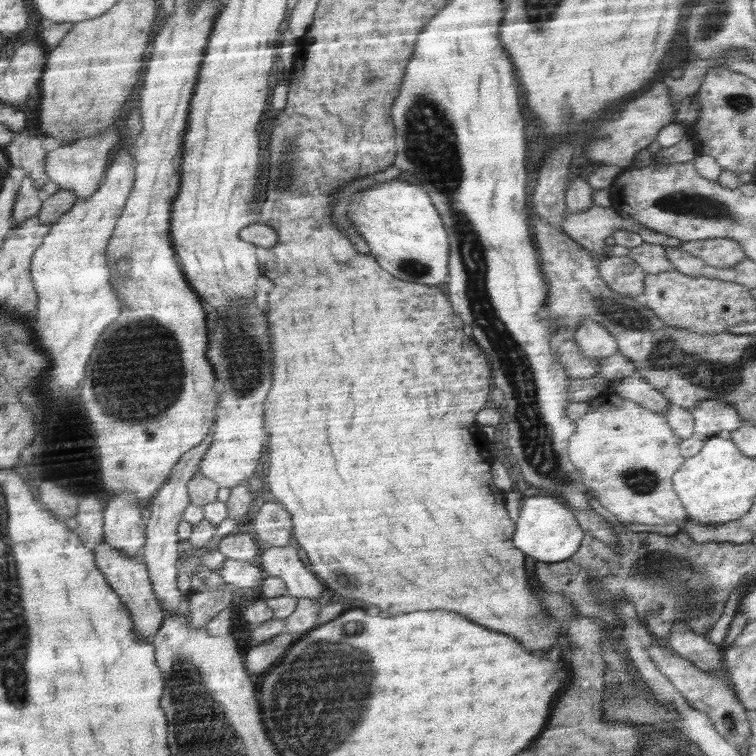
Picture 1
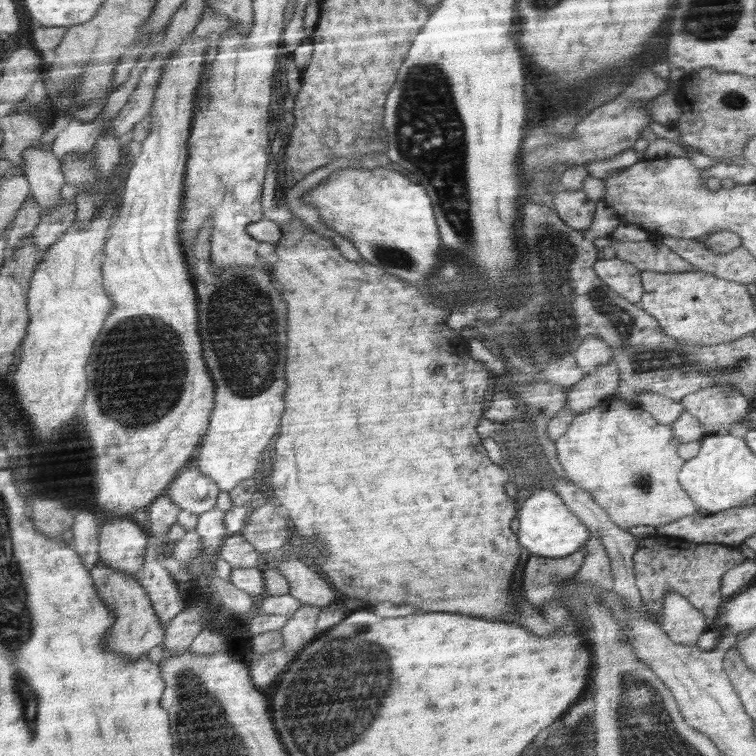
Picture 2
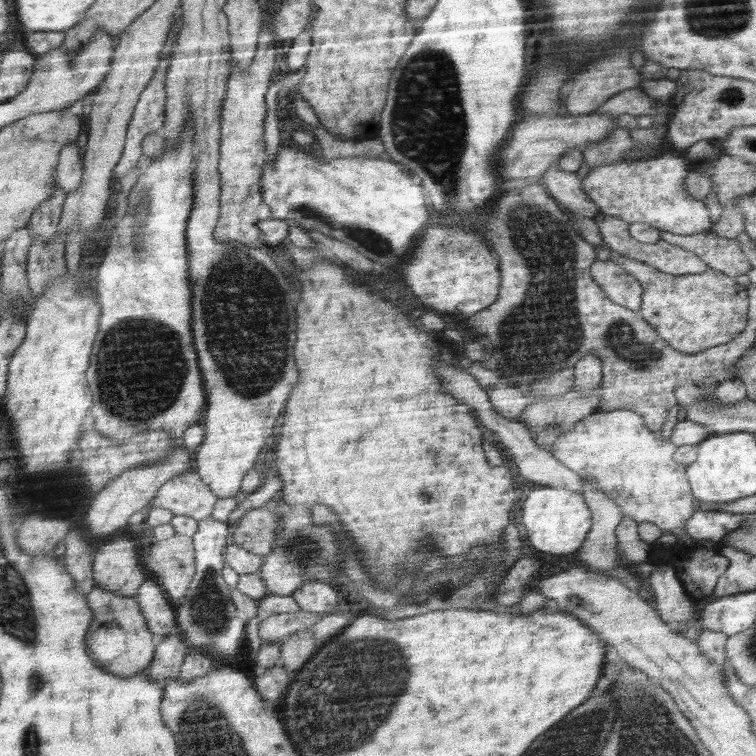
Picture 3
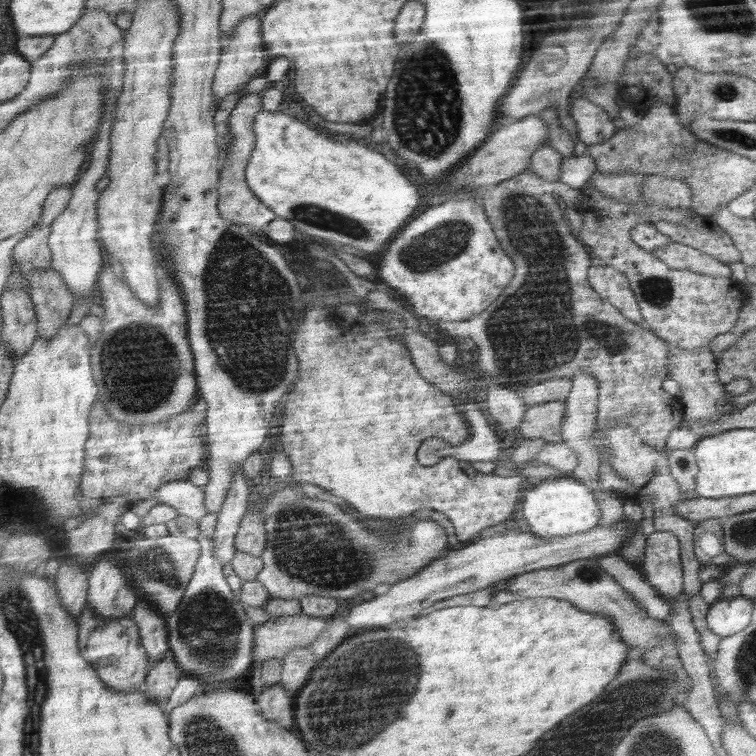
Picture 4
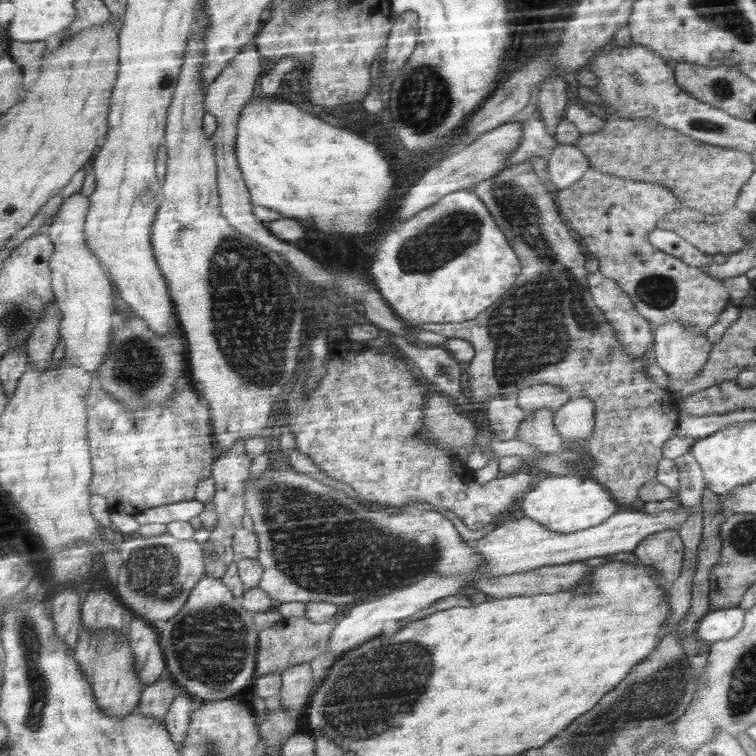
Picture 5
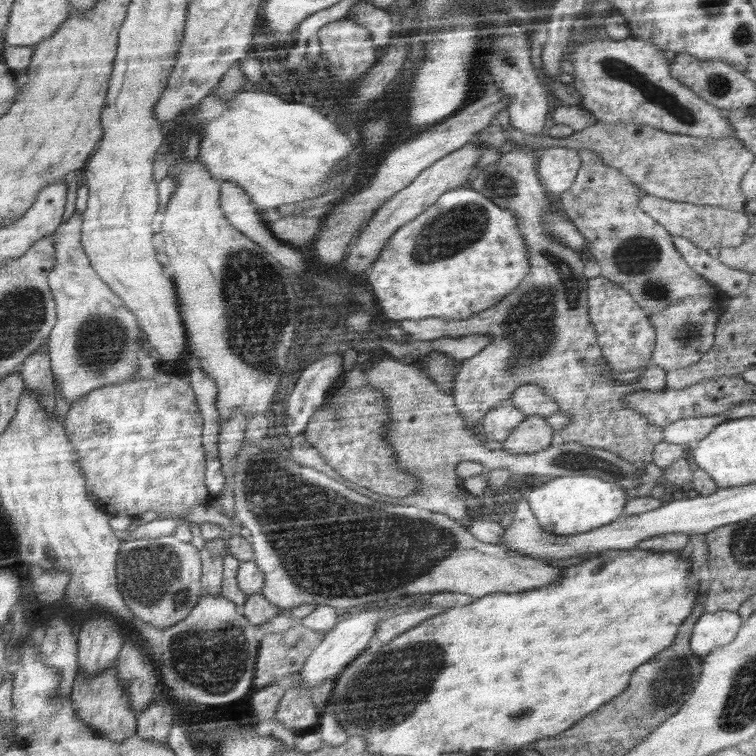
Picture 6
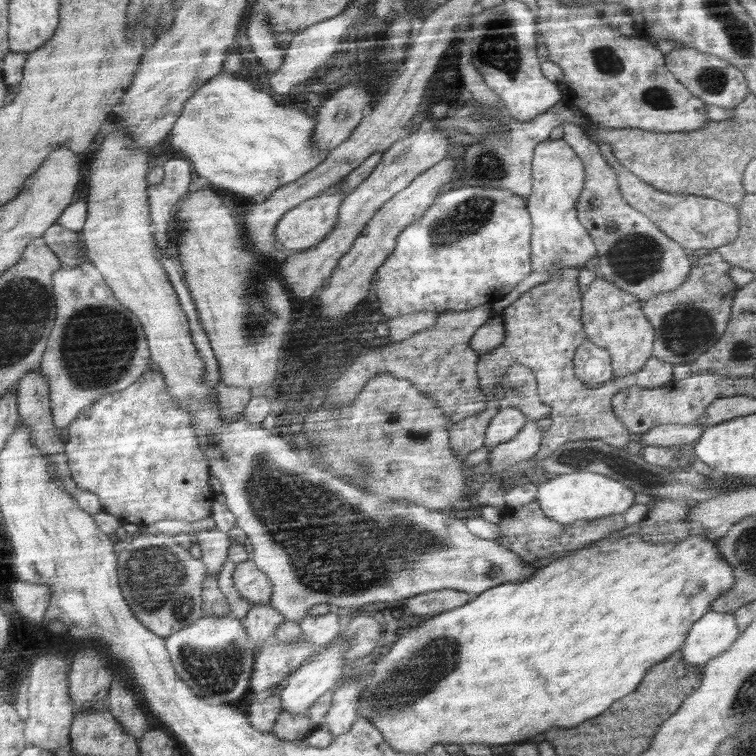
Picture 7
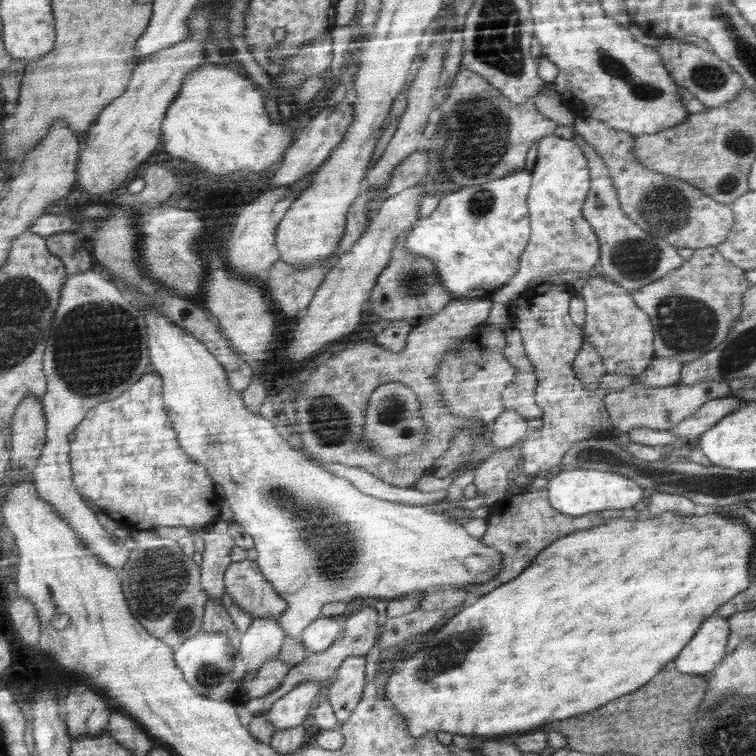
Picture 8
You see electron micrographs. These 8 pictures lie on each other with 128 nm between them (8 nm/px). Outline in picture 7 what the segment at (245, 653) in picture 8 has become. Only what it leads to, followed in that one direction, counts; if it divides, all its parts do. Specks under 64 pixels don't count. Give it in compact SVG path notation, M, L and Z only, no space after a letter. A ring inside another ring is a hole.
M252 605L243 622L246 634L262 647L270 638L274 638L276 626L280 626L285 618L270 605Z

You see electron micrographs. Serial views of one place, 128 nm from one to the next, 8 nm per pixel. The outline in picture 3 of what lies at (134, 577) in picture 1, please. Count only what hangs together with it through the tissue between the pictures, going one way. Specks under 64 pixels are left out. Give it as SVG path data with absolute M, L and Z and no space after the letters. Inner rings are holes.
M94 587L93 592L87 597L90 609L94 610L94 623L90 627L90 637L94 634L94 630L98 630L100 626L108 624L108 622L116 622L118 626L122 626L126 632L128 632L128 648L126 652L122 652L116 660L114 660L114 666L107 668L106 672L114 674L114 676L134 676L134 674L140 674L142 670L148 668L148 664L152 662L154 658L154 634L150 632L148 624L146 624L146 618L142 616L142 610L138 607L138 604L134 598L128 599L115 596L108 593L108 590L104 588Z

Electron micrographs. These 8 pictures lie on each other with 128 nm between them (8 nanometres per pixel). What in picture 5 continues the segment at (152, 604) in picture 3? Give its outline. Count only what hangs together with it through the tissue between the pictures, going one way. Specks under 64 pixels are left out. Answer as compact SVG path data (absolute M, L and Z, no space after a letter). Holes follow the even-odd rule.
M133 615L127 630L128 642L134 652L134 668L142 684L150 686L166 674L166 660L158 642L159 634L154 625L137 615Z

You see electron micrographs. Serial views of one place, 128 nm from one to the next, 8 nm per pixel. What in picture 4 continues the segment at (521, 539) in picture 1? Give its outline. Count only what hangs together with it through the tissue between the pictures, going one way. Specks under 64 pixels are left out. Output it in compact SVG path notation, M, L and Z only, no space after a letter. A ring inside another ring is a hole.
M570 474L564 478L543 480L525 491L522 516L528 521L532 533L538 537L568 536L588 532L601 523L603 512L598 500L585 484L581 484Z

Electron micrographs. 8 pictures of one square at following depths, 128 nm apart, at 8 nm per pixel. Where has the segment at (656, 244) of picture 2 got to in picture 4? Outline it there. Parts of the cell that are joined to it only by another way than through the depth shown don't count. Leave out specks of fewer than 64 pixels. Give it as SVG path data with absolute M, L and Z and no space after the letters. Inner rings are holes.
M671 241L670 244L664 244L656 249L650 252L674 269L686 269L708 276L724 276L724 278L730 278L733 274L731 265L721 263L704 252L677 242Z

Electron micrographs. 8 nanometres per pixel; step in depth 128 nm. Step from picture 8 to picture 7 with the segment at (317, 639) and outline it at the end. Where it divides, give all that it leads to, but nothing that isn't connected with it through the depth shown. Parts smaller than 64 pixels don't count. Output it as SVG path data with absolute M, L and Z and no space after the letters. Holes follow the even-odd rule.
M335 609L328 614L322 616L308 616L305 620L301 621L301 631L304 636L318 646L324 647L342 631L340 620L335 613Z

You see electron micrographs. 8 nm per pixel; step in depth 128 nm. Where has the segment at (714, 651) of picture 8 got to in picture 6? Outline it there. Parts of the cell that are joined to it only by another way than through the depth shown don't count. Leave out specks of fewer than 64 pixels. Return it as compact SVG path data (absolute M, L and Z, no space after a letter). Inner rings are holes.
M737 612L704 613L693 628L690 648L703 660L714 648L732 643L742 626L744 621Z

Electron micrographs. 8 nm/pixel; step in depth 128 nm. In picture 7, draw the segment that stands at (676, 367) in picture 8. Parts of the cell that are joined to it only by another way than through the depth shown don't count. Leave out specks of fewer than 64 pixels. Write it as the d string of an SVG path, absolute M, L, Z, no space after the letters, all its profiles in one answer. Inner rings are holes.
M552 266L549 272L552 274L547 282L539 284L527 292L523 293L514 303L504 308L499 314L504 322L504 332L506 336L504 342L492 349L491 352L479 355L478 364L476 364L476 373L478 373L478 381L480 381L480 391L484 395L484 410L476 412L472 416L462 418L456 423L450 424L448 428L448 438L450 438L451 452L457 457L465 460L470 453L476 451L477 448L485 446L486 428L489 428L490 420L497 414L501 408L501 400L498 398L498 385L502 385L504 374L507 374L508 368L514 362L518 362L534 371L537 377L537 392L541 400L552 408L550 420L552 424L548 430L542 433L542 443L540 449L533 457L536 461L544 461L549 458L556 448L561 448L566 443L572 443L577 440L598 439L608 444L624 449L627 448L628 443L632 440L642 442L640 435L632 434L626 424L622 424L619 417L613 412L613 396L624 388L637 387L642 389L653 389L662 387L663 385L672 382L672 372L674 372L674 365L664 359L652 357L648 360L640 371L633 375L625 377L614 378L611 381L605 382L596 390L588 390L588 386L576 378L574 372L574 353L576 348L584 341L584 330L582 330L582 322L580 322L580 290L576 284L578 278L578 267L572 266Z

